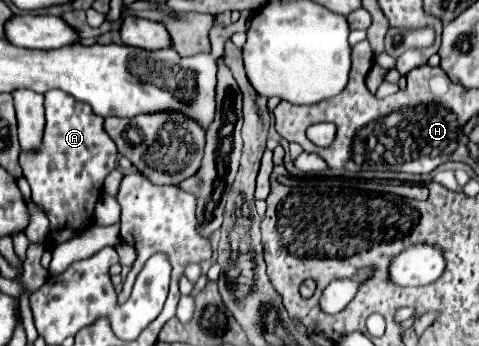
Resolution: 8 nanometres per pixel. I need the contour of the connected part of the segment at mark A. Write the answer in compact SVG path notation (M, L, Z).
M51 90L45 94L45 118L47 124L39 150L23 150L19 164L31 186L33 202L43 206L51 222L47 240L57 246L79 236L79 232L91 224L85 220L95 216L103 180L115 168L117 146L103 130L103 118L91 112L89 104L77 102L65 92Z

